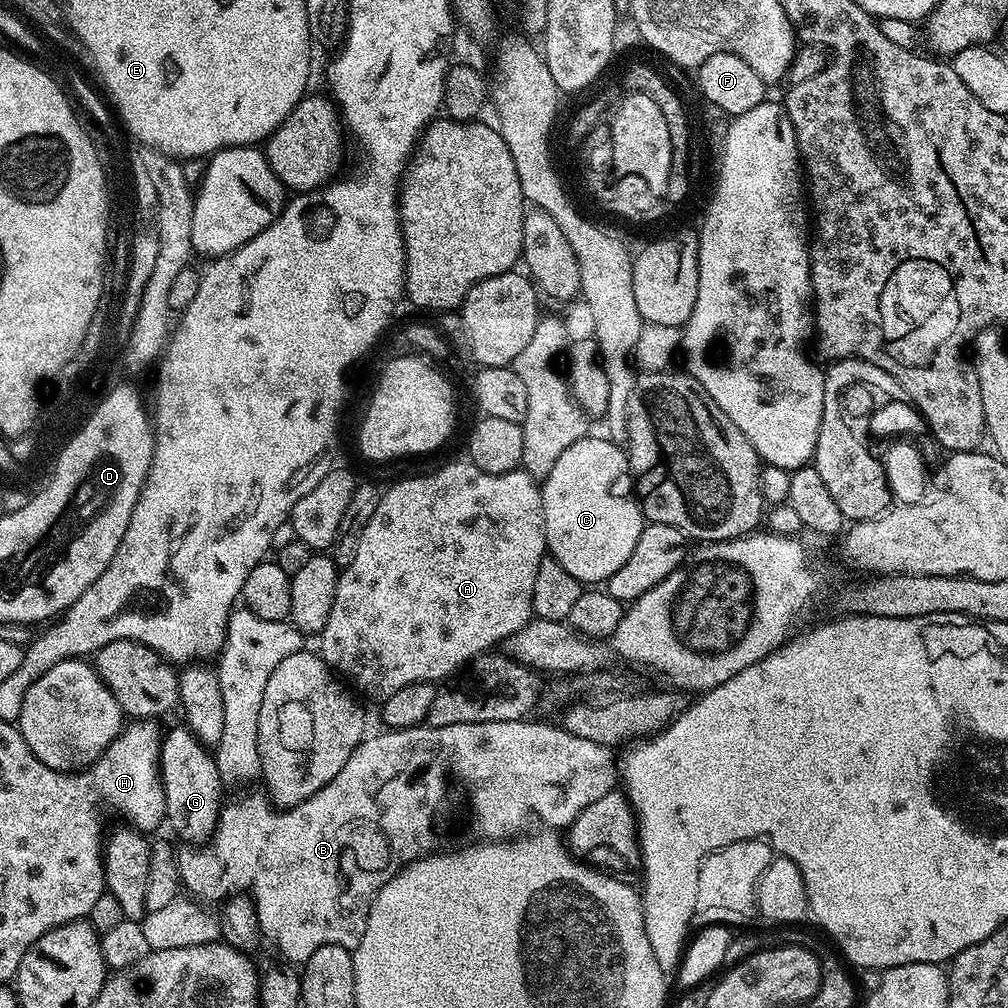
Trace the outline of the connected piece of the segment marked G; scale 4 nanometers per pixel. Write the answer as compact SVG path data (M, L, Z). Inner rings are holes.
M186 726L172 728L163 733L160 741L160 777L166 794L167 823L178 835L192 846L200 846L211 840L220 821L222 799L216 757L205 745L200 743Z

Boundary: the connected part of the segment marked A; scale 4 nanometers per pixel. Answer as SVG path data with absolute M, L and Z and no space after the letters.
M470 462L463 463L444 464L429 476L412 476L409 480L398 481L393 488L385 487L378 502L378 510L374 510L370 522L366 522L358 538L358 550L354 550L350 566L343 568L337 575L334 606L330 606L330 618L326 618L326 626L320 631L318 652L328 667L339 673L357 693L365 692L366 695L373 696L376 702L383 702L390 694L402 690L402 686L410 686L414 682L430 684L447 681L475 656L495 649L506 637L522 630L528 625L528 621L533 619L534 578L538 575L538 562L542 562L548 546L544 533L541 485L529 472L523 470L506 474L486 474Z

